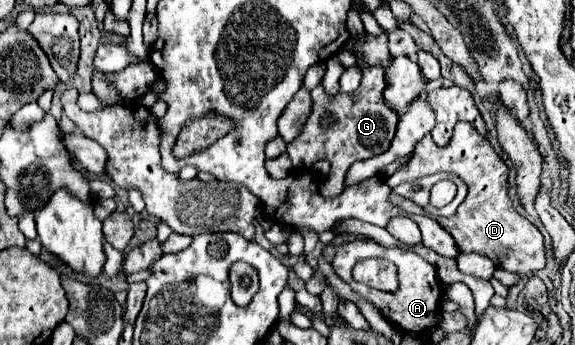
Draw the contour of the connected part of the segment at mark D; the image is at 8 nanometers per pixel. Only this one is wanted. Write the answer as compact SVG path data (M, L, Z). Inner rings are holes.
M458 122L448 146L444 146L444 148L438 148L432 142L430 133L424 136L416 144L412 160L406 166L402 166L394 176L386 178L386 184L390 188L394 188L400 182L410 182L410 180L416 180L416 178L422 178L428 174L436 174L436 172L460 174L460 178L468 184L468 196L458 206L458 214L449 218L432 216L424 212L423 208L414 204L412 200L394 194L390 195L390 202L400 206L407 213L418 215L423 213L438 220L442 224L442 228L446 232L450 232L450 236L456 240L460 252L486 254L498 268L516 272L520 276L528 276L546 266L544 236L532 222L528 222L524 216L520 216L514 210L512 200L508 196L508 172L510 172L508 166L500 160L500 156L494 152L490 142L486 138L478 136L478 132L474 132L474 128L470 128L470 124Z

